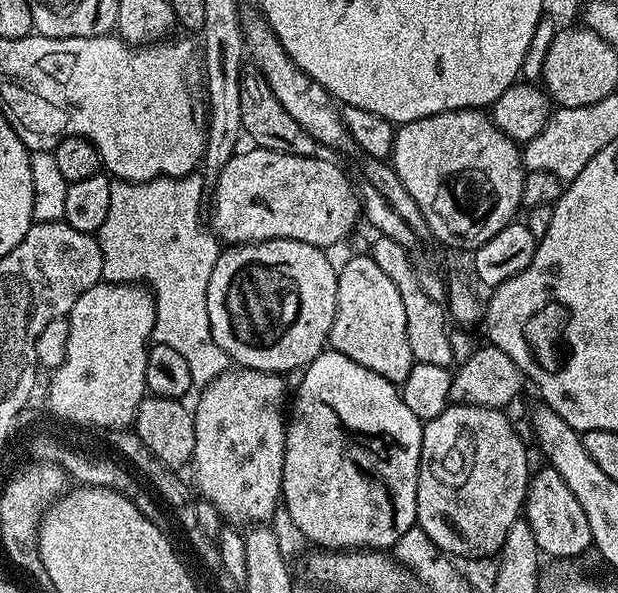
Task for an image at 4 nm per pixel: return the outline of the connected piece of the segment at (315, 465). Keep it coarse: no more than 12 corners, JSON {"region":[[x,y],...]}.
{"region":[[326,348],[300,374],[281,500],[325,551],[417,525],[423,422]]}

